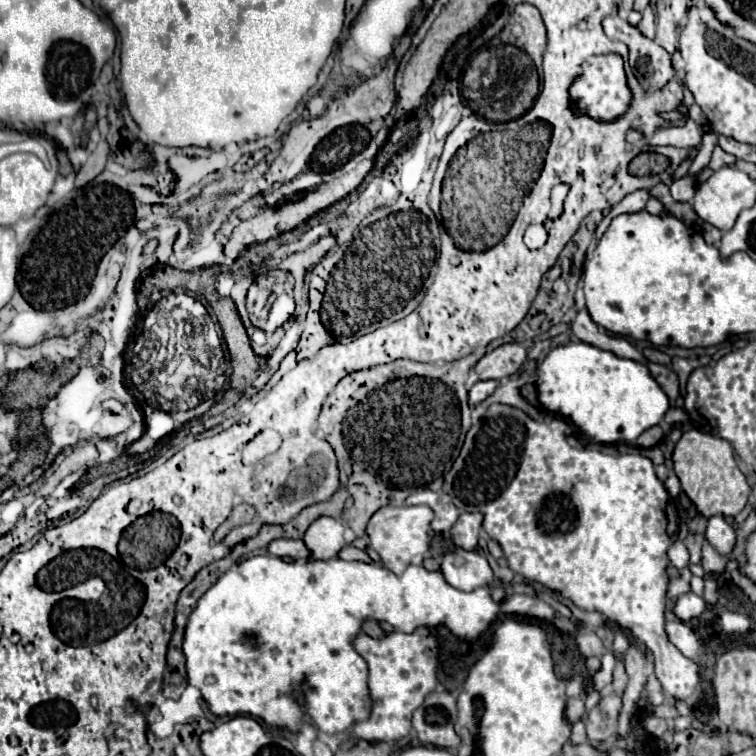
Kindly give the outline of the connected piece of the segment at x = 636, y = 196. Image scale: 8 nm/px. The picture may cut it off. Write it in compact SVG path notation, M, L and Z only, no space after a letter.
M634 191L634 193L626 195L626 197L624 197L618 205L614 205L612 211L602 219L602 223L600 223L598 229L596 229L596 239L602 237L602 233L606 231L608 223L610 223L614 217L618 217L618 215L622 215L622 213L640 213L640 211L644 211L648 199L650 199L650 193L648 193L648 191Z

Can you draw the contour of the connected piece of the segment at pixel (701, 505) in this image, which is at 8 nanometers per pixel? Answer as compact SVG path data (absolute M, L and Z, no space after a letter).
M696 429L686 431L674 447L672 463L674 463L674 473L680 479L682 491L696 505L702 517L706 519L712 515L734 517L744 509L748 501L750 485L742 475L742 471L736 467L736 461L732 457L732 445L728 441Z

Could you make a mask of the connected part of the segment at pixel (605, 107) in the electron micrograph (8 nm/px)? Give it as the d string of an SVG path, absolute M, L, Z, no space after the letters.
M608 53L608 55L598 55L594 59L590 59L580 75L574 77L570 89L568 89L568 95L570 95L570 107L580 113L580 115L586 115L594 121L602 121L602 123L608 123L608 121L616 121L618 117L622 117L630 105L632 105L632 89L628 87L628 81L626 81L626 71L624 71L624 59L616 53Z

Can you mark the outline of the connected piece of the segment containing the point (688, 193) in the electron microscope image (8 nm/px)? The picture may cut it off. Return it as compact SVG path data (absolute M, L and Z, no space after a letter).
M682 177L682 179L678 179L678 181L672 183L670 193L680 203L692 203L692 197L696 193L696 187L698 185L696 185L696 181L692 177Z

